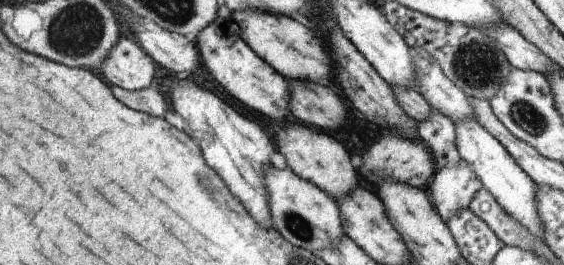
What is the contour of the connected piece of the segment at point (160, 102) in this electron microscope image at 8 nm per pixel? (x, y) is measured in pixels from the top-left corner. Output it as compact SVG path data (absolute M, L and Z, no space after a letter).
M118 85L112 86L114 96L127 107L136 111L144 111L154 117L168 118L166 116L168 103L162 95L154 89L127 90Z

